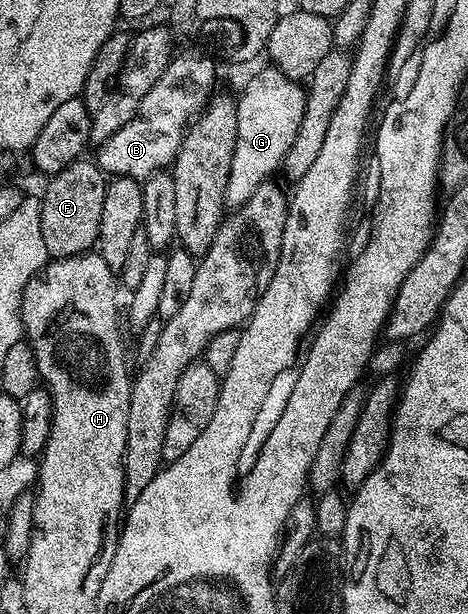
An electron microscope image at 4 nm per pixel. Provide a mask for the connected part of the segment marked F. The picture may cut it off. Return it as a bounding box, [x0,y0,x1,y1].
[41,157,108,259]

